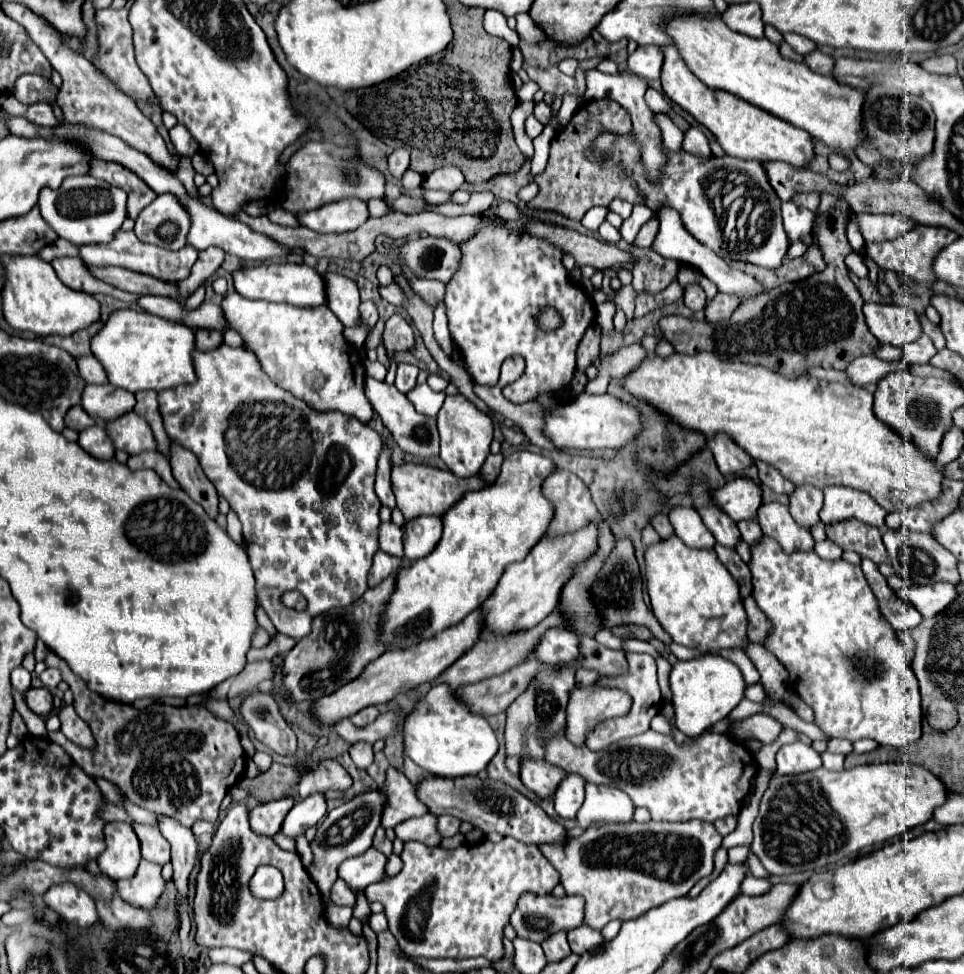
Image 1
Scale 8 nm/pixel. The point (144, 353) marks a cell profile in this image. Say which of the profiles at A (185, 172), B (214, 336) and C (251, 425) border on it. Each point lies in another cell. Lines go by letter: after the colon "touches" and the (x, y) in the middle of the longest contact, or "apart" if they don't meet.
A: apart
B: touches (194, 338)
C: touches (186, 383)

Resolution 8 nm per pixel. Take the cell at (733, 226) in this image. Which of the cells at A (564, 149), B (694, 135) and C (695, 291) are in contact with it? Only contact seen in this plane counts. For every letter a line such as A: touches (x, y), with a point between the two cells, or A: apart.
A: touches (612, 166)
B: touches (695, 154)
C: apart

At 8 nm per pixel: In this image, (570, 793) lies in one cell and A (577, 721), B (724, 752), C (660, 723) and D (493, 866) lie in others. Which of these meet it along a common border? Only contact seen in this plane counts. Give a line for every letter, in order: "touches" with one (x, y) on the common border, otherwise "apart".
A: apart
B: touches (578, 774)
C: apart
D: apart

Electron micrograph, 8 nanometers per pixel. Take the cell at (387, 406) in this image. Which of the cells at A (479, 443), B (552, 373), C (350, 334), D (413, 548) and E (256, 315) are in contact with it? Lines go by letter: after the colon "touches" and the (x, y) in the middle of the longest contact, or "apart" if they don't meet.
A: touches (439, 436)
B: apart
C: apart
D: apart
E: touches (366, 395)

